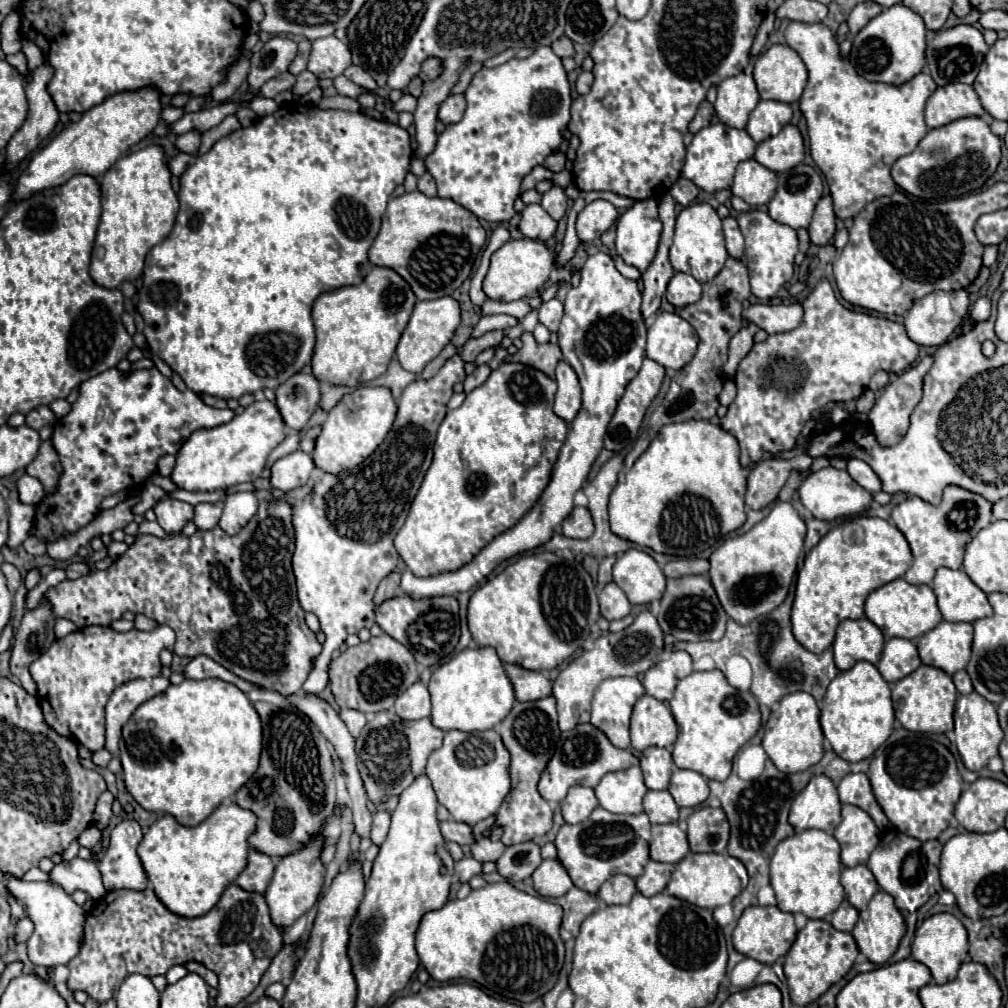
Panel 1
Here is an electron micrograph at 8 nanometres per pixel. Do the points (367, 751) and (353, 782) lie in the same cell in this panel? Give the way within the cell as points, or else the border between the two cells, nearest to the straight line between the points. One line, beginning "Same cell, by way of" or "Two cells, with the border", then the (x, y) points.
Two cells, with the border (355, 740), (356, 754), (358, 755), (357, 767), (366, 791), (366, 796), (369, 799)

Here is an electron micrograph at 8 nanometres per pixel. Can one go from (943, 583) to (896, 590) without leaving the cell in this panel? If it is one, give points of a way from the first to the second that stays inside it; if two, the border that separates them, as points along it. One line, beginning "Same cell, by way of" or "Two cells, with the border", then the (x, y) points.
Two cells, with the border (931, 585), (932, 590), (936, 595), (937, 605), (940, 609), (940, 612), (942, 613), (943, 619)

